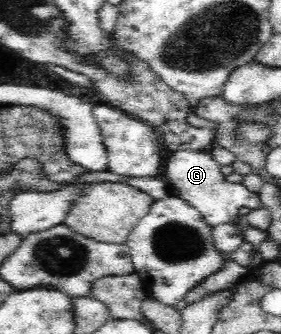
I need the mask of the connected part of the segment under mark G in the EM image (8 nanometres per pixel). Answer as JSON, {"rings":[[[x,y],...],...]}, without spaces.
{"rings":[[[207,147],[171,152],[163,165],[162,174],[168,184],[178,190],[178,196],[198,210],[211,228],[227,222],[236,223],[238,210],[243,207],[256,209],[263,205],[257,192],[251,192],[243,183],[227,181],[221,172],[221,165],[213,159],[210,148]]]}

